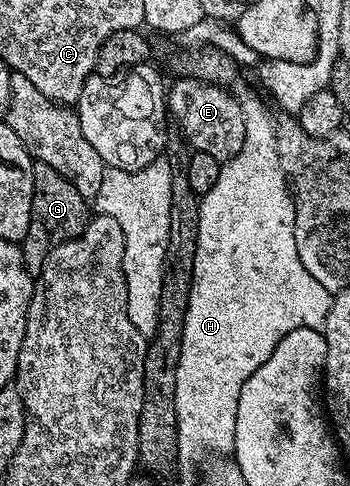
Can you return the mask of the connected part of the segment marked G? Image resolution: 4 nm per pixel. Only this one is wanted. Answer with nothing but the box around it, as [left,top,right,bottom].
[20,162,90,274]

